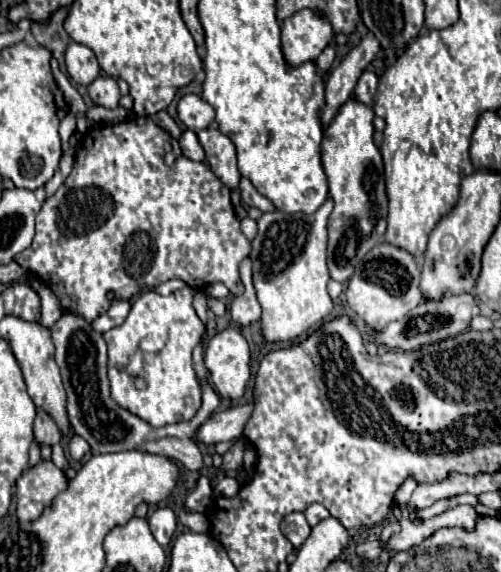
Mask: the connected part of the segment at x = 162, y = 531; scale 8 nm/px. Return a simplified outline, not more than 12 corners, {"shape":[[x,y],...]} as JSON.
{"shape":[[158,507],[148,517],[156,541],[166,547],[176,531],[170,507]]}

